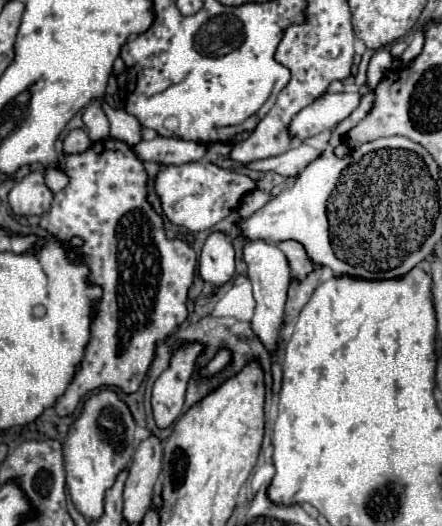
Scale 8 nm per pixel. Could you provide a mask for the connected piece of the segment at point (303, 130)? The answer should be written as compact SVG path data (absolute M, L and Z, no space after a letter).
M325 93L295 115L289 125L289 135L299 141L305 141L307 137L313 137L321 131L333 129L343 119L347 119L353 109L357 109L359 101L359 93Z

